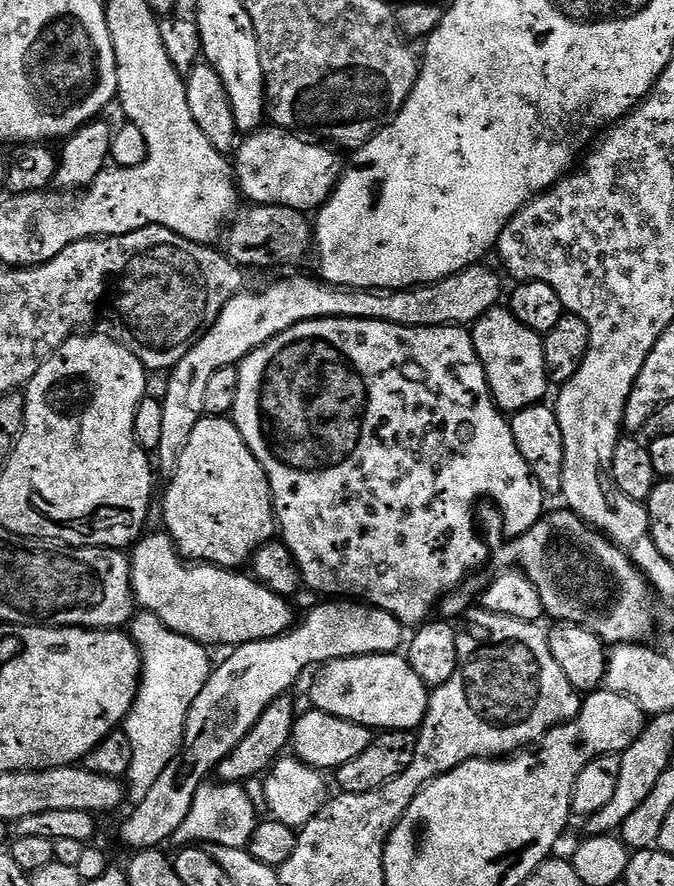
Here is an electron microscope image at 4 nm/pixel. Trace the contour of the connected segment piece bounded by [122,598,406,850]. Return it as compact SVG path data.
M336 598L331 602L322 602L314 611L303 617L304 624L295 626L269 640L259 640L242 644L231 649L232 652L224 661L217 663L212 670L212 677L202 686L202 694L194 698L194 706L188 715L188 721L184 727L184 746L166 766L158 782L150 788L150 794L142 798L140 804L135 805L124 824L122 832L123 840L132 847L132 850L152 850L161 847L171 841L173 834L186 822L186 814L190 814L190 806L194 806L194 794L209 779L208 776L217 771L220 763L250 734L250 730L262 718L262 714L268 706L280 696L287 696L293 690L296 679L307 670L311 664L323 666L330 660L345 660L347 656L371 656L373 654L396 654L401 651L406 640L405 625L394 614L390 614L381 608L373 608L367 602L357 602L352 598Z

